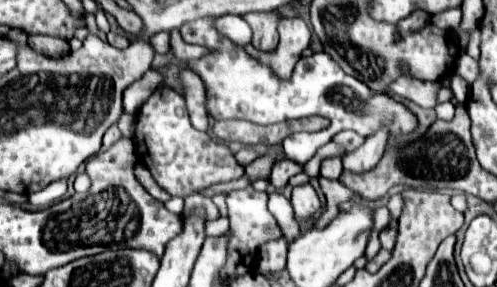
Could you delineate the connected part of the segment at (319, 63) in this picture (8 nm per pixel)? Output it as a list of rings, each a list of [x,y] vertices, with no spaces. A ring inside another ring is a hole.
[[[200,18],[188,22],[180,28],[184,42],[208,46],[214,54],[204,56],[200,60],[192,60],[190,68],[206,84],[206,108],[208,114],[216,120],[250,120],[256,124],[276,124],[304,116],[326,116],[330,126],[320,132],[300,132],[288,136],[282,146],[290,160],[298,164],[306,164],[320,146],[328,144],[336,132],[354,130],[360,136],[368,138],[374,132],[386,128],[388,136],[410,134],[418,128],[418,118],[404,104],[396,102],[392,96],[382,96],[366,88],[358,78],[348,76],[326,52],[312,54],[308,58],[300,58],[290,80],[278,80],[270,68],[252,60],[240,46],[232,44],[228,38],[216,32],[214,18]]]

